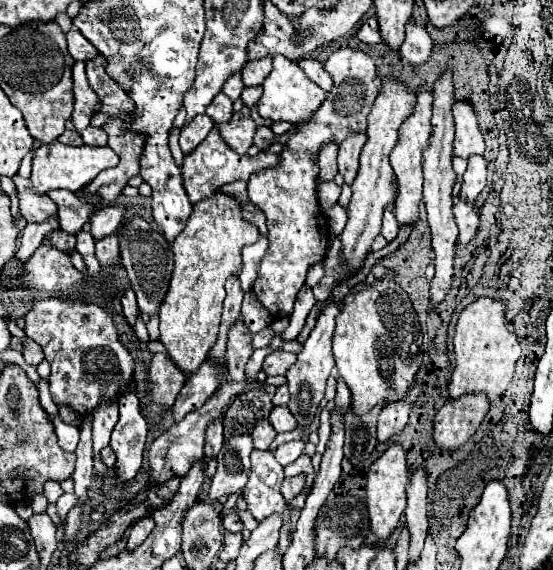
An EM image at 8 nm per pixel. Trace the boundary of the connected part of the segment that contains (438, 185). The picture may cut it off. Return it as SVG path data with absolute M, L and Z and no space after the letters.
M445 69L445 73L435 81L435 101L433 101L433 117L431 117L431 137L429 145L423 151L423 203L427 211L427 221L431 229L431 247L433 247L433 265L435 265L435 277L431 281L431 309L437 309L437 305L445 299L445 295L451 289L453 281L453 259L455 259L455 245L457 245L457 223L453 217L453 197L451 189L455 185L455 171L451 167L453 161L453 135L455 135L455 123L451 107L455 103L453 97L453 71Z

